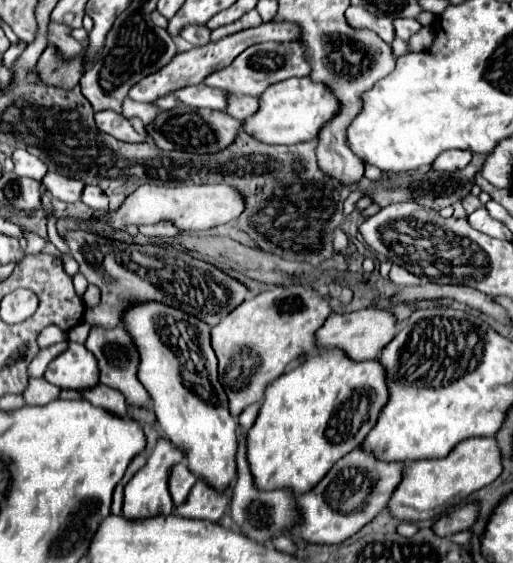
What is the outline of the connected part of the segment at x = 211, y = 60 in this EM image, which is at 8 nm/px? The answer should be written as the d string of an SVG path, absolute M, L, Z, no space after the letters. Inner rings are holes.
M264 22L256 28L250 28L250 30L242 30L240 34L232 34L232 36L226 36L222 38L220 42L210 42L206 46L198 46L198 48L192 48L190 52L184 52L184 54L178 54L178 58L174 58L174 62L170 62L170 66L164 66L162 70L146 76L142 82L138 82L138 86L134 86L130 90L130 98L138 100L138 102L156 102L158 98L162 96L168 96L184 86L194 86L194 84L200 84L208 74L216 72L216 70L222 70L226 68L228 64L232 64L232 60L244 52L246 48L254 46L254 44L260 44L260 42L268 42L268 40L276 40L276 42L288 42L288 40L296 40L302 36L302 28L298 24L292 24L292 22Z

